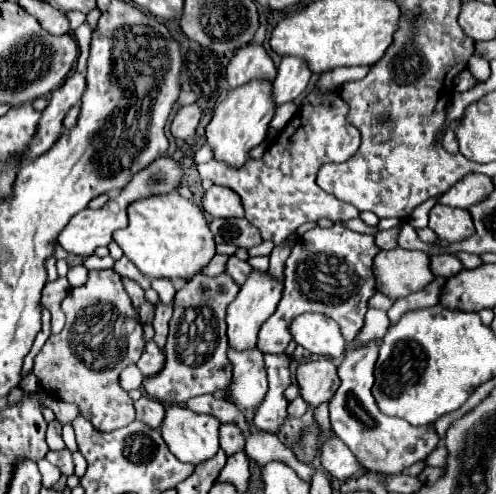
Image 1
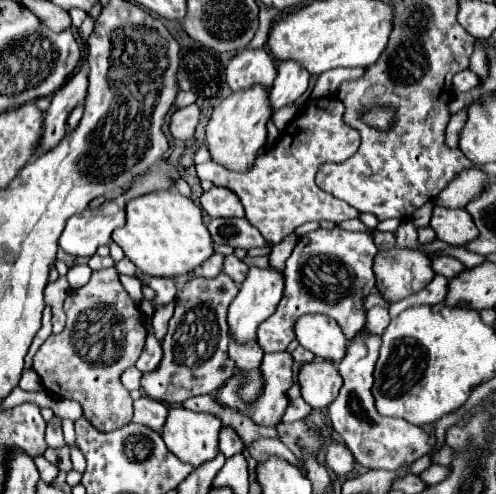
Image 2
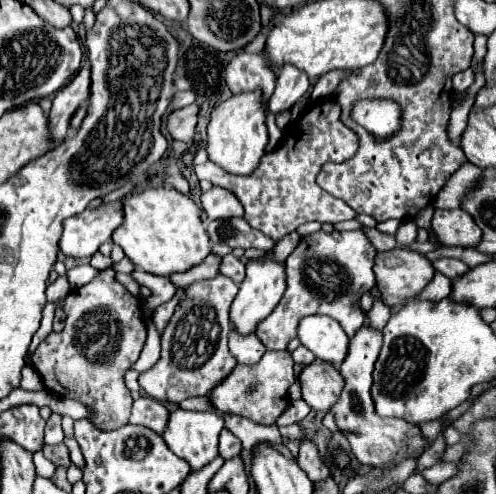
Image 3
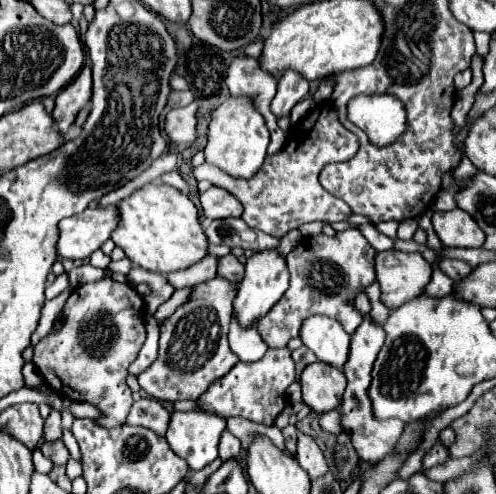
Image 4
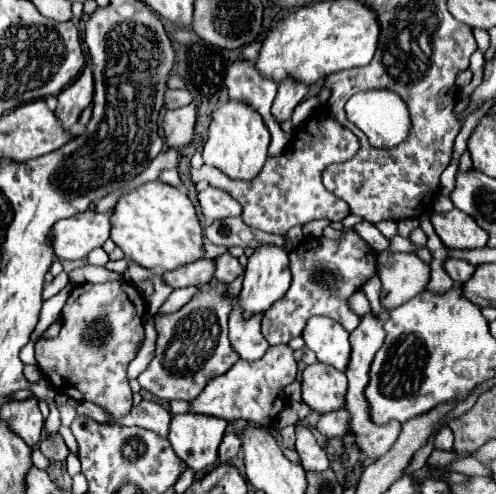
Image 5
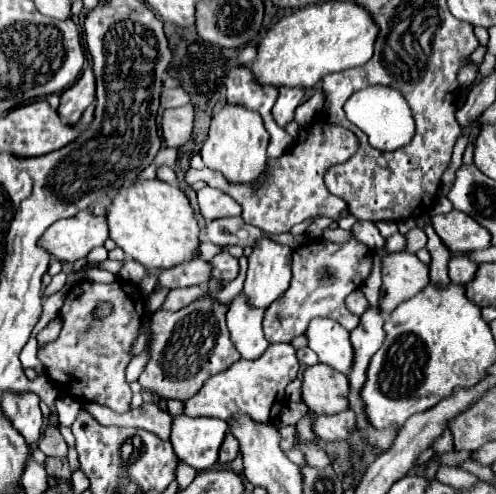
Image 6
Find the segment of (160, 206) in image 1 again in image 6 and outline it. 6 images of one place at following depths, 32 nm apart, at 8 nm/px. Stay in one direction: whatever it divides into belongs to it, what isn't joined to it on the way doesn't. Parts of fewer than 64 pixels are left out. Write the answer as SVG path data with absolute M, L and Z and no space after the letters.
M158 178L134 180L130 186L124 186L110 196L106 220L110 238L116 246L146 268L164 270L196 258L200 228L186 194L178 186L170 186Z

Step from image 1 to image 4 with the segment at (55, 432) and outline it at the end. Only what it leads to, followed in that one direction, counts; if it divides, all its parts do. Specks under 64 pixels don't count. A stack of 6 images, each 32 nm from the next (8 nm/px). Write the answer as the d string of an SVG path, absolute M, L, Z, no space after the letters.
M54 409L51 410L48 418L45 419L44 438L49 442L54 442L62 438L61 414Z

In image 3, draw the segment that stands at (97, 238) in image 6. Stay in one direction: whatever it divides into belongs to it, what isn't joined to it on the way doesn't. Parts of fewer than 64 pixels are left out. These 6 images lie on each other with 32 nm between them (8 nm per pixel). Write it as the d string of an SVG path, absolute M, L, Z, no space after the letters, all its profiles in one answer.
M102 204L94 210L86 208L80 216L64 220L58 248L70 258L90 258L110 240L122 220L122 204Z

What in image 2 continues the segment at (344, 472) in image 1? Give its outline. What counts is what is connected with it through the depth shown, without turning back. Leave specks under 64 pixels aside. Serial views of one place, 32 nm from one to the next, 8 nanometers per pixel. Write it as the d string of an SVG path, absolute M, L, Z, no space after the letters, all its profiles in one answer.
M328 444L326 448L326 466L334 472L334 474L348 474L354 468L354 456L350 454L350 450L346 450L342 444Z

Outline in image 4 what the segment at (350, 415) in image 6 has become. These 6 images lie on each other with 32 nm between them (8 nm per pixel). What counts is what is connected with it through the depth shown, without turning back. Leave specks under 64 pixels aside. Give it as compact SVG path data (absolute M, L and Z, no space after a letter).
M334 410L334 412L322 414L322 418L320 418L320 428L326 430L326 432L330 432L330 434L340 434L340 432L344 432L344 428L342 428L342 424L340 424L340 412Z

